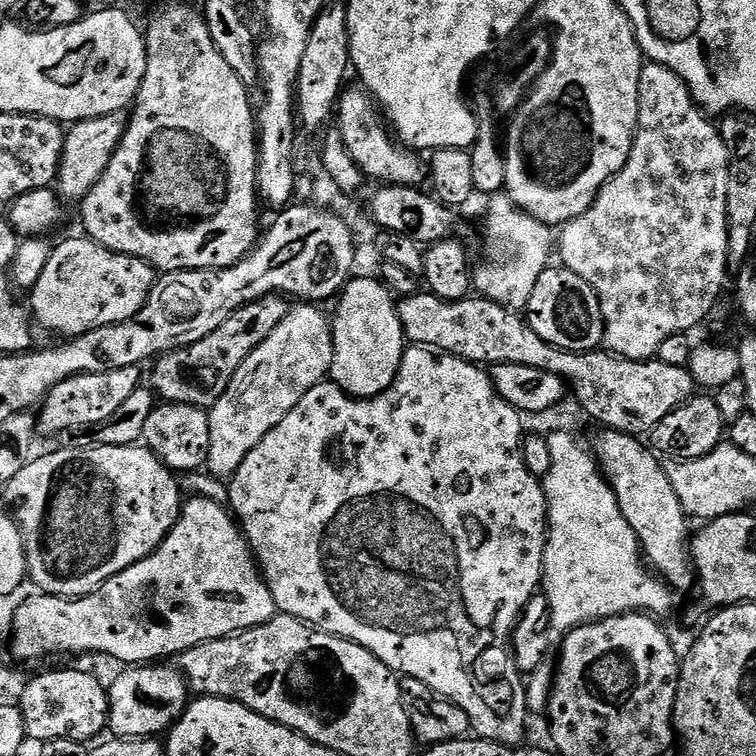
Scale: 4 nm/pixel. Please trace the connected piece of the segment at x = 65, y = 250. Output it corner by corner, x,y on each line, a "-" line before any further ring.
81,238
81,240
64,240
53,247
50,258
42,270
42,278
30,290
32,304
30,312
35,323
40,324
48,332
57,332
60,338
81,336
87,332
98,330
111,324
125,324
134,314
142,310
152,287
158,279
157,269
136,256
127,256
121,252
110,250
96,240

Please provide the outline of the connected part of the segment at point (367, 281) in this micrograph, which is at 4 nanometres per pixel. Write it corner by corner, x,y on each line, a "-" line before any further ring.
364,276
348,281
338,297
340,305
332,320
336,357
332,360
331,383
353,399
368,399
386,391
396,380
407,340
397,314
392,290
381,279

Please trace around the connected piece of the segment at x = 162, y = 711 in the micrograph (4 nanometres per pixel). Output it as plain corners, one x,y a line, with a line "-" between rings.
160,662
151,666
128,666
124,673
108,688
108,728
113,737
121,736
155,736
167,733
172,725
179,720
180,715
190,703
190,689
183,672
179,667
163,668

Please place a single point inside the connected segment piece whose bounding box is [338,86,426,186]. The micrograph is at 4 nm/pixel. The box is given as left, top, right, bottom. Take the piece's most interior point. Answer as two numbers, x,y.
363,125

